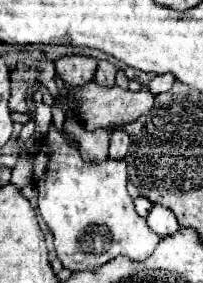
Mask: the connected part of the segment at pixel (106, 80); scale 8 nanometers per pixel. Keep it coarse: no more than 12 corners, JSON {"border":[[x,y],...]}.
{"border":[[101,61],[95,81],[115,85],[117,69],[109,61]]}

